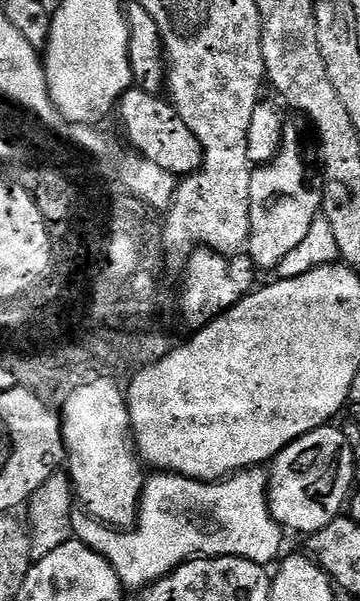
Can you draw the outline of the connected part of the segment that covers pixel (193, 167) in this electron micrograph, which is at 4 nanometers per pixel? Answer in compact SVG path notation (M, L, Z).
M130 88L121 97L119 115L125 134L143 159L154 162L159 168L165 168L176 176L188 176L197 173L201 168L201 145L187 124L177 115L172 101L148 90Z

